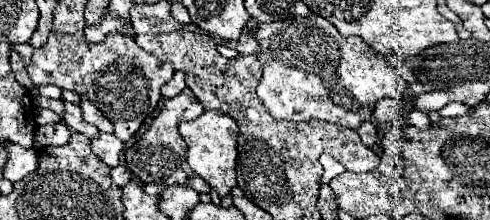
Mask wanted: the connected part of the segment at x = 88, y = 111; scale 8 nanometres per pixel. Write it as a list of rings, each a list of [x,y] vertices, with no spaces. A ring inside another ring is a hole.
[[[81,96],[81,110],[83,110],[83,118],[91,124],[95,124],[101,132],[113,132],[113,124],[105,118],[105,114],[93,106],[93,102],[89,102],[85,96]]]

